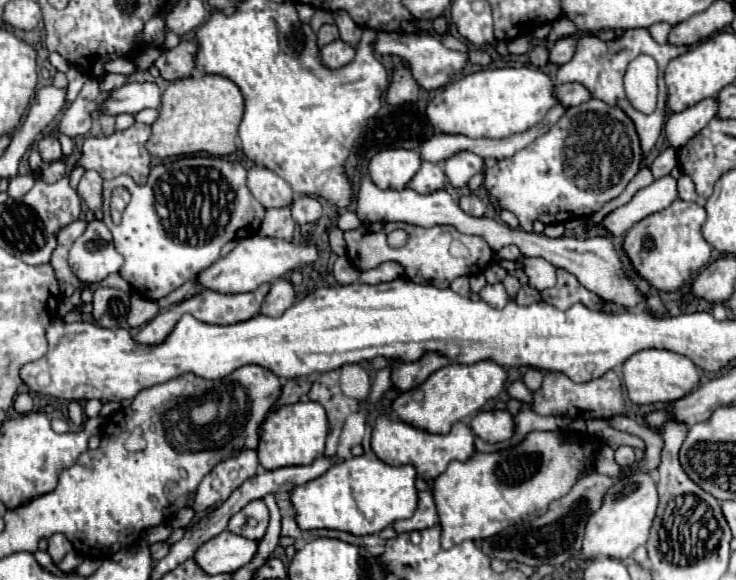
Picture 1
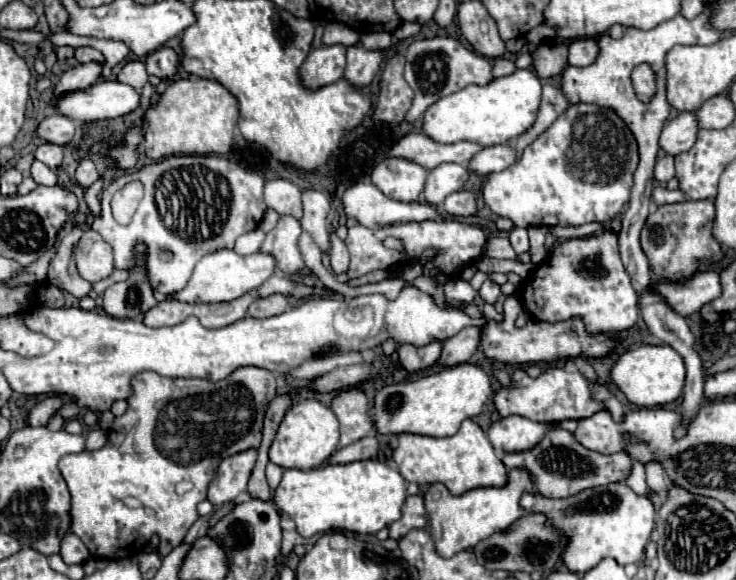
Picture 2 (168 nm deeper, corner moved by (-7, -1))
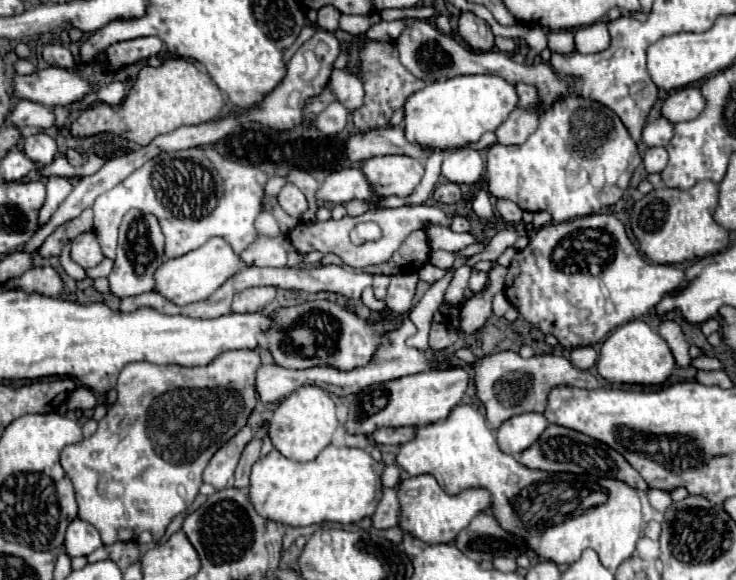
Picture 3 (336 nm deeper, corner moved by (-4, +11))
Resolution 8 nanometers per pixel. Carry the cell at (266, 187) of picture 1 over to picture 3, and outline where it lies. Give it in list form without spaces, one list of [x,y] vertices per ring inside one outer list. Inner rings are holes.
[[[286,184],[280,194],[278,194],[278,202],[280,206],[290,214],[290,216],[298,216],[308,208],[308,200],[302,194],[302,190],[298,190],[294,184]]]

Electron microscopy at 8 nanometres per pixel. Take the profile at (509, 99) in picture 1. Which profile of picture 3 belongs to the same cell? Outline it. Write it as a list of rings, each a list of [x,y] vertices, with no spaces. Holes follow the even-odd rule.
[[[474,74],[474,76],[454,76],[444,82],[434,82],[406,98],[404,104],[406,140],[410,140],[412,144],[426,144],[426,148],[430,150],[456,150],[472,142],[478,142],[484,132],[496,130],[516,106],[518,106],[518,96],[514,84],[508,84],[500,76]]]

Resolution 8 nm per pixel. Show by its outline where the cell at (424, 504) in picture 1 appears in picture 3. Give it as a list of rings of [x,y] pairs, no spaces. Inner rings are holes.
[[[382,488],[382,498],[378,502],[378,508],[370,518],[372,526],[378,530],[388,530],[392,526],[398,526],[398,498],[394,488]]]

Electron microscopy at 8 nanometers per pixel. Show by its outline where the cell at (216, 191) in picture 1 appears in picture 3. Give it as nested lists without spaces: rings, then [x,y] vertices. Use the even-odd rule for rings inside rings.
[[[206,148],[162,152],[132,172],[118,186],[100,194],[92,210],[94,234],[102,254],[114,260],[118,226],[130,208],[148,210],[158,218],[166,236],[164,258],[176,258],[196,250],[214,236],[226,240],[238,254],[246,250],[258,238],[254,222],[262,212],[264,184],[268,176],[256,166],[240,166],[232,160],[216,158],[212,160]]]

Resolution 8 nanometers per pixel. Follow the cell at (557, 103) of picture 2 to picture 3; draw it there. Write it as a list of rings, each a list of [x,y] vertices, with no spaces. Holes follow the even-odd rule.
[[[520,82],[520,84],[516,84],[516,92],[518,92],[518,100],[520,100],[520,106],[522,106],[522,108],[532,108],[532,106],[536,106],[538,98],[536,98],[536,90],[534,90],[532,86]]]

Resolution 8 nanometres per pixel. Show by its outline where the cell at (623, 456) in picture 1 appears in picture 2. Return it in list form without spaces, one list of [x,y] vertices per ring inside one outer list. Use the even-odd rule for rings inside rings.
[[[563,428],[549,430],[537,446],[525,450],[525,452],[505,452],[505,454],[499,454],[499,458],[507,468],[529,470],[537,492],[545,498],[575,496],[577,492],[583,492],[587,488],[605,486],[605,484],[623,480],[629,474],[631,462],[633,462],[627,452],[617,452],[617,454],[605,456],[605,454],[587,450],[571,432],[567,432]]]

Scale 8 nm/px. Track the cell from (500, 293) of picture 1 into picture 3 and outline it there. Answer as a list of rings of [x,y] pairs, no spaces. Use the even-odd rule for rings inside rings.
[[[472,270],[472,276],[468,280],[468,288],[472,292],[480,292],[484,286],[486,286],[486,280],[488,280],[488,274],[486,272],[480,272],[480,270]]]

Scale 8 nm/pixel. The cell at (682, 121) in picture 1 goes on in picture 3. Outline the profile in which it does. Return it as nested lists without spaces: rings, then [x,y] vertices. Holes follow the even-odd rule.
[[[658,118],[654,122],[648,122],[646,128],[642,130],[642,144],[652,148],[652,146],[666,146],[672,138],[672,124],[666,118]]]

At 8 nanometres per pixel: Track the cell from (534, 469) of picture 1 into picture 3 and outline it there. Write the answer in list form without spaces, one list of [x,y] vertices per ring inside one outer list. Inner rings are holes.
[[[422,474],[406,478],[398,484],[398,502],[400,502],[400,520],[398,526],[404,532],[420,538],[426,544],[446,544],[454,542],[458,532],[470,524],[470,520],[482,512],[486,512],[492,504],[490,492],[484,488],[470,488],[460,492],[458,496],[446,494],[434,476]]]

